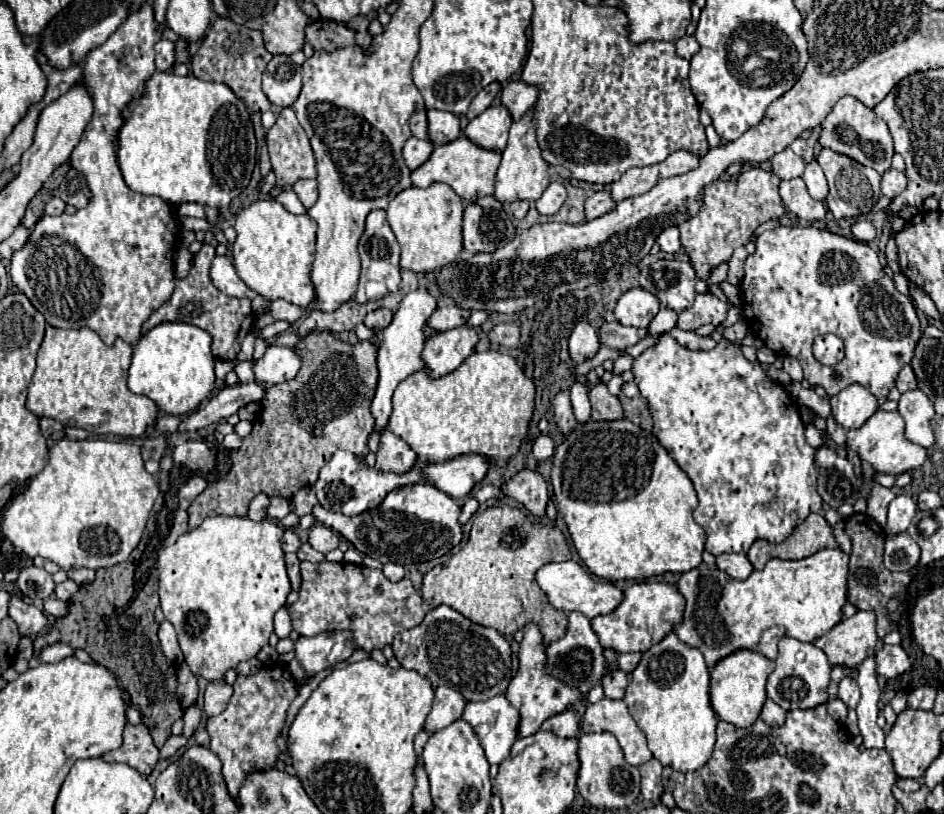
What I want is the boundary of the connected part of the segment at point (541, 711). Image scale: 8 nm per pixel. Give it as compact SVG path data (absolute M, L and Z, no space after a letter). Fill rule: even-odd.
M528 624L524 628L524 640L522 640L520 652L518 652L520 668L506 690L506 700L520 712L520 722L518 722L520 738L538 732L542 726L542 720L546 720L546 716L554 716L554 712L562 712L562 708L570 708L574 702L578 702L582 698L582 696L578 696L578 692L574 692L574 688L566 688L564 684L558 684L558 680L554 680L552 676L546 676L546 672L542 668L542 660L546 660L544 652L546 652L546 646L542 644L542 634L538 632L538 626Z

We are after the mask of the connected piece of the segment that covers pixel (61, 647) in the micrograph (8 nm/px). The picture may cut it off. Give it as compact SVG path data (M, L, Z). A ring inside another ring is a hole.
M52 644L42 650L42 662L50 662L50 664L56 664L68 656L74 656L74 650L66 644Z

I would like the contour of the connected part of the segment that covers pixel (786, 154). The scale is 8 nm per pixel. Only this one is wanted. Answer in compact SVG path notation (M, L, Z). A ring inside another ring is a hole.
M790 148L774 154L774 156L770 158L770 162L772 162L772 172L774 172L778 178L782 178L782 180L790 180L790 178L802 176L804 166L806 166L806 162L804 162L800 156L796 156Z

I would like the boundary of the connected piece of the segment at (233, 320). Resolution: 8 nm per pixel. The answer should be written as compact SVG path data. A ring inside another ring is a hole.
M202 244L202 248L192 258L192 268L186 278L176 278L174 292L168 302L164 302L158 310L150 314L150 318L142 324L142 334L146 334L150 328L162 324L162 322L184 322L194 324L202 330L206 330L212 336L212 354L218 360L234 360L244 336L252 332L254 326L254 314L252 314L252 302L248 298L230 298L222 294L210 280L210 264L214 260L214 246Z

